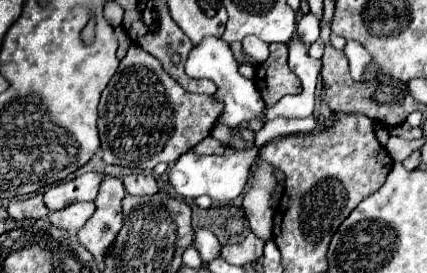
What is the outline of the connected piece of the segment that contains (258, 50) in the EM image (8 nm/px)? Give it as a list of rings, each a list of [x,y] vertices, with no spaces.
[[[257,36],[243,38],[243,60],[251,64],[261,64],[269,56],[269,48]]]

